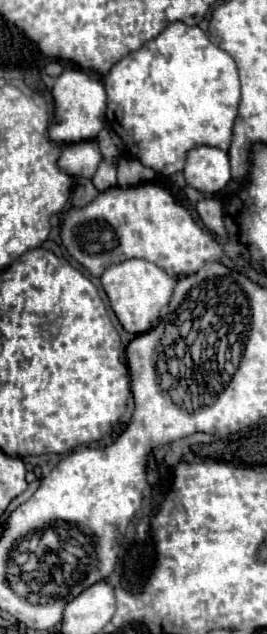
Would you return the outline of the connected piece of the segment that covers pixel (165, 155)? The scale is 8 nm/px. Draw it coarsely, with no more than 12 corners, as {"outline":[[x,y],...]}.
{"outline":[[172,22],[100,76],[128,158],[228,150],[234,58]]}

